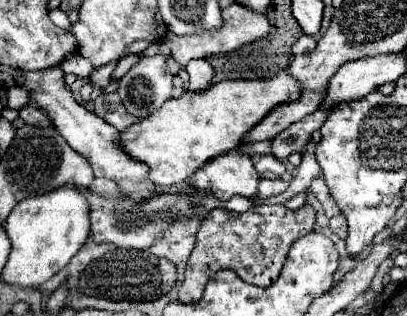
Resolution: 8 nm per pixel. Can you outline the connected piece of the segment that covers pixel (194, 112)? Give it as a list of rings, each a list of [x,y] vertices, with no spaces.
[[[286,70],[276,74],[270,80],[226,80],[218,82],[206,92],[184,92],[182,98],[168,100],[154,116],[148,116],[146,120],[140,120],[130,128],[130,132],[122,132],[122,146],[126,146],[128,154],[136,156],[136,160],[142,160],[150,166],[150,180],[168,188],[172,184],[178,184],[186,178],[190,178],[206,160],[218,156],[220,152],[228,152],[234,148],[242,148],[244,136],[274,108],[282,104],[296,102],[302,94],[300,82],[290,76]]]

